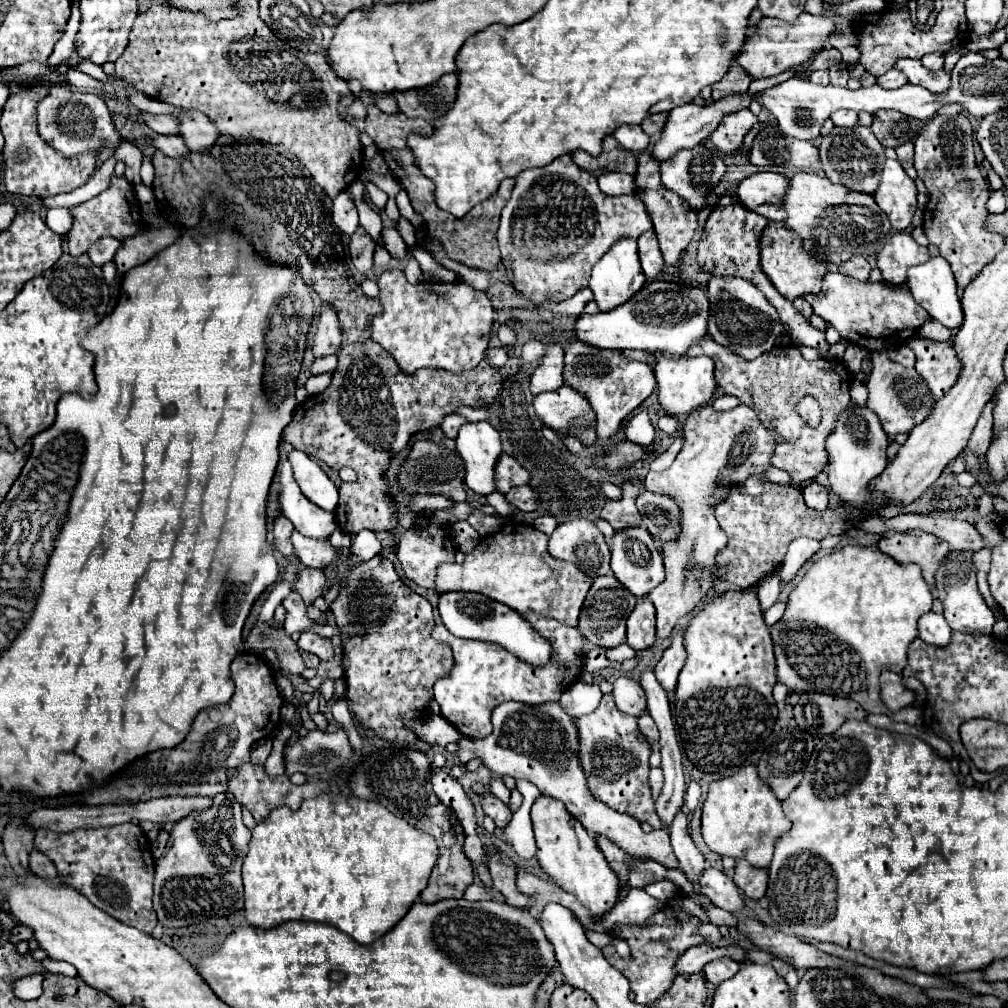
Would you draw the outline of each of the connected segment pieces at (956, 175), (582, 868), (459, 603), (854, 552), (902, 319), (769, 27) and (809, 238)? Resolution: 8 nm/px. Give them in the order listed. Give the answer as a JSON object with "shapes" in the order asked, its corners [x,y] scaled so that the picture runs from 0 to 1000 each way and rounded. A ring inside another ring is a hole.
{"shapes":[[[[928,113],[912,131],[908,139],[908,167],[912,177],[922,188],[920,212],[916,216],[916,228],[924,242],[928,242],[934,254],[941,260],[951,290],[965,280],[971,270],[987,258],[995,248],[997,236],[987,234],[975,226],[975,218],[981,214],[977,200],[981,198],[981,188],[977,177],[973,175],[967,153],[965,153],[965,127],[959,113],[932,115]]],[[[537,788],[527,802],[527,815],[533,833],[533,853],[539,865],[553,879],[570,887],[590,909],[606,903],[614,891],[614,871],[600,857],[602,853],[588,837],[588,829],[563,806],[561,798]]],[[[441,587],[436,589],[436,609],[441,619],[441,623],[453,631],[453,633],[469,633],[469,635],[481,635],[481,637],[491,637],[499,641],[501,645],[513,649],[517,655],[525,659],[541,659],[547,651],[547,641],[543,635],[535,631],[511,605],[505,601],[499,601],[497,597],[491,597],[479,589],[469,589],[469,587]]],[[[838,542],[807,558],[805,565],[787,583],[781,607],[773,619],[765,621],[769,639],[771,673],[791,687],[816,687],[844,692],[862,708],[880,708],[874,694],[872,671],[876,665],[894,667],[900,661],[900,643],[910,633],[910,615],[924,607],[926,589],[910,560],[892,560],[884,552],[860,542]]],[[[820,270],[816,276],[816,290],[797,294],[811,313],[820,317],[836,337],[860,345],[860,347],[880,347],[884,339],[898,339],[902,331],[912,327],[924,315],[908,300],[900,284],[882,284],[878,280],[852,280],[840,276],[832,270]]],[[[801,12],[791,16],[787,22],[779,22],[771,18],[755,18],[753,24],[741,30],[739,44],[729,56],[729,62],[737,65],[741,73],[745,73],[747,77],[765,77],[783,67],[795,65],[805,54],[813,52],[820,44],[826,30],[828,30],[826,18],[807,16]]],[[[791,171],[783,179],[779,208],[783,212],[779,224],[797,236],[799,248],[816,256],[824,264],[830,264],[850,252],[858,256],[870,252],[884,232],[880,212],[868,202],[864,192],[840,188],[834,183],[826,183],[816,173]]]]}

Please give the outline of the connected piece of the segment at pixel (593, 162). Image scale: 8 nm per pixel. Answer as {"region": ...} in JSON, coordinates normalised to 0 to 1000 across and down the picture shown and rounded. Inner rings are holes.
{"region":[[[602,135],[598,139],[596,155],[586,155],[586,153],[574,149],[574,151],[568,151],[568,159],[582,171],[610,169],[610,171],[630,173],[630,167],[632,167],[632,157],[624,149],[616,147],[608,135]]]}

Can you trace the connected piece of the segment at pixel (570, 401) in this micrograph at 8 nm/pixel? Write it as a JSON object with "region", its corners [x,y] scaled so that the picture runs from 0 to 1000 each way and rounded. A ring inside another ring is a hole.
{"region":[[[559,381],[551,389],[531,393],[531,409],[539,421],[549,427],[563,429],[574,435],[578,440],[588,440],[590,433],[590,419],[592,413],[586,407],[584,397],[574,391],[570,385]]]}

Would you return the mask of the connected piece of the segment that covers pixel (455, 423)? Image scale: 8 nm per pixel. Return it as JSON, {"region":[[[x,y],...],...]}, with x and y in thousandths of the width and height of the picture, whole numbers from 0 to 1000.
{"region":[[[447,411],[447,413],[443,413],[443,415],[439,417],[438,425],[439,425],[439,429],[441,429],[445,435],[453,435],[453,429],[455,429],[455,425],[457,425],[459,421],[463,421],[463,419],[465,419],[463,415],[459,415],[459,413],[453,413],[453,411]]]}

